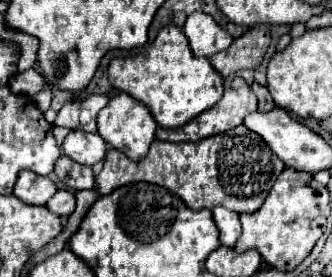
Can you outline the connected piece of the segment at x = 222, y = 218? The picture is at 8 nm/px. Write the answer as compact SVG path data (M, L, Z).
M216 206L212 210L212 214L214 214L214 222L220 230L220 242L224 246L232 248L234 242L238 240L238 236L240 236L240 218L238 218L238 214L228 210L228 208L220 208L220 206Z

